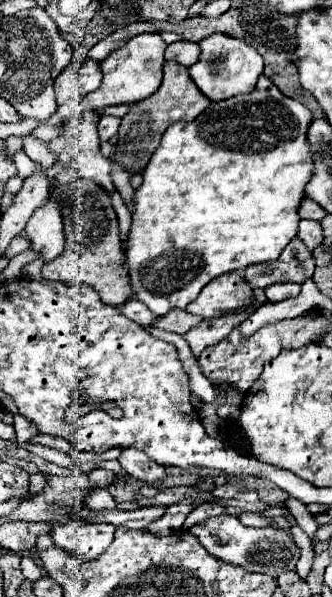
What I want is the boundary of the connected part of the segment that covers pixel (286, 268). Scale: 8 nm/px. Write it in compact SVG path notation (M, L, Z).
M293 239L283 249L283 255L277 261L251 265L243 271L243 275L251 285L259 285L265 289L265 285L277 281L303 284L312 278L314 270L315 259L309 253L309 249L305 249L301 239Z

